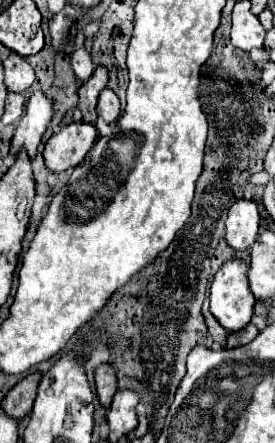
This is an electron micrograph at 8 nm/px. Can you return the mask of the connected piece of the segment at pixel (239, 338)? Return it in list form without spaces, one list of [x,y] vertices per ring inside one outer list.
[[[250,323],[250,325],[246,325],[242,331],[230,333],[230,335],[228,335],[228,345],[226,345],[226,347],[242,347],[242,345],[250,343],[256,335],[258,335],[258,329]]]

